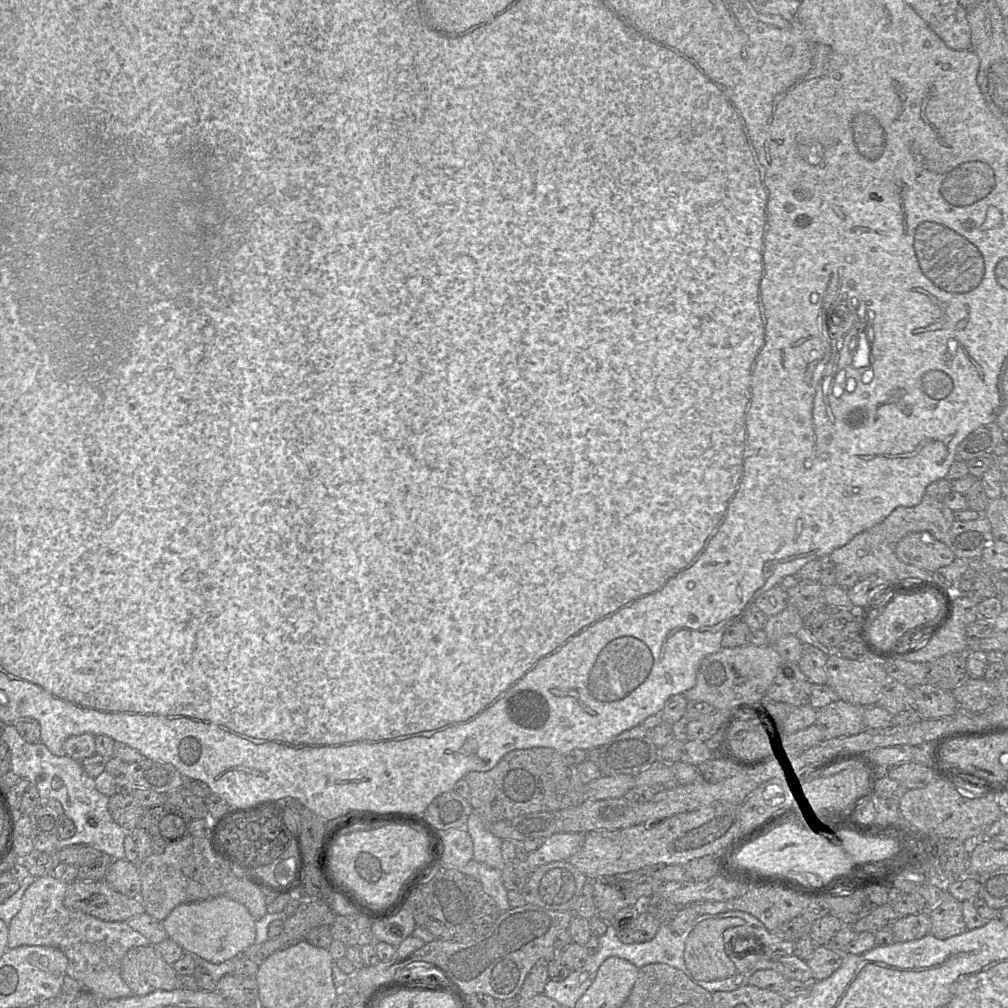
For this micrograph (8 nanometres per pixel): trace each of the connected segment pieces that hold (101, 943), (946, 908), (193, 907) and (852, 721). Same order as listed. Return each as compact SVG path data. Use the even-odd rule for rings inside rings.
M53 875L34 880L23 895L20 911L9 923L8 948L16 948L22 945L58 948L68 959L67 975L82 982L89 992L98 999L111 1000L132 996L132 991L121 977L122 958L132 947L148 945L148 939L132 929L126 921L104 921L65 907L63 900L68 884L70 883L60 881Z
M946 896L927 913L931 921L930 934L938 939L948 939L966 930L962 903L952 896Z
M217 896L176 906L162 921L169 939L177 943L186 954L199 956L212 963L237 959L255 943L255 922L248 909L238 901Z
M842 699L817 711L816 724L825 731L825 739L860 733L864 729L864 707Z

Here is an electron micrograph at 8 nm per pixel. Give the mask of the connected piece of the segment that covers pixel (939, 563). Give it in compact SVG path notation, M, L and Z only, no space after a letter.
M927 532L910 533L895 548L897 557L928 573L949 565L956 558L950 548Z

